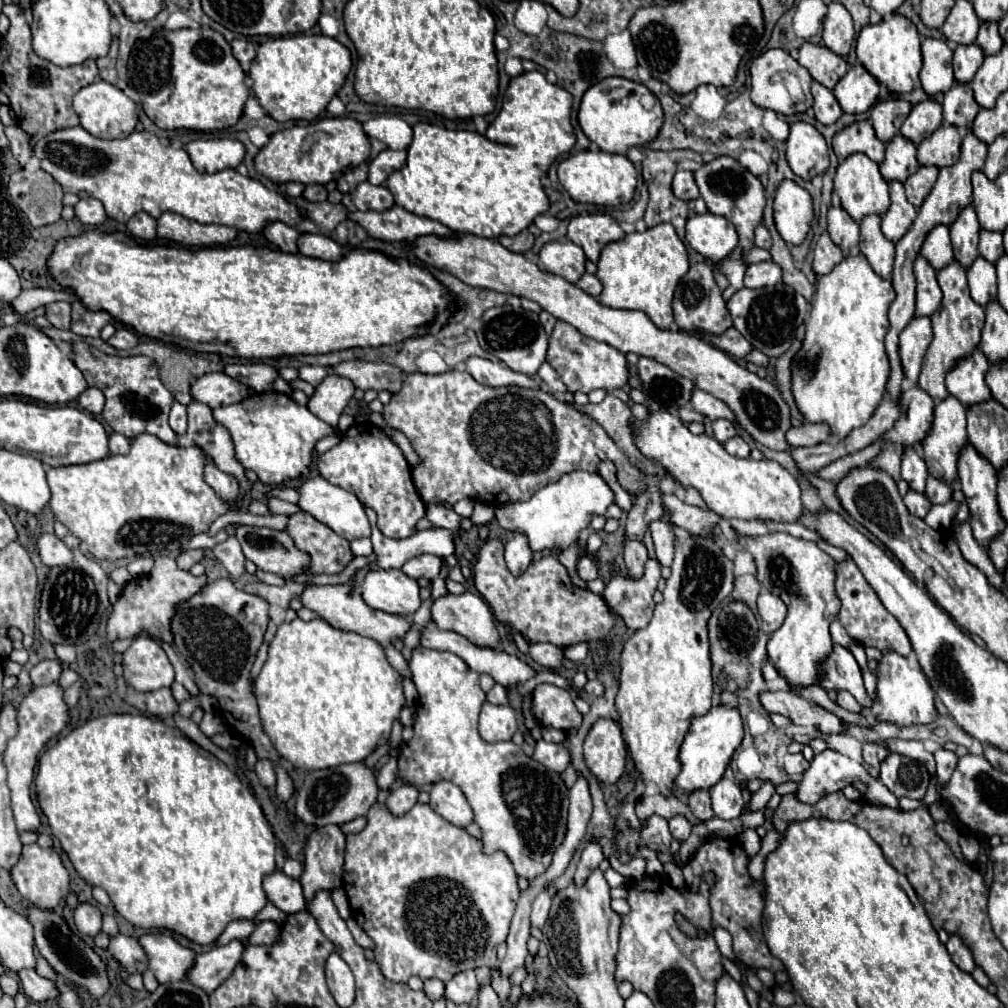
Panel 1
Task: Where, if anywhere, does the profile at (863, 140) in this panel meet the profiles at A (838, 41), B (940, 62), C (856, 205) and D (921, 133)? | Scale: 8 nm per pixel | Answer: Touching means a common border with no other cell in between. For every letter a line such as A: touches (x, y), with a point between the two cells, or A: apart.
A: apart
B: apart
C: touches (863, 154)
D: apart

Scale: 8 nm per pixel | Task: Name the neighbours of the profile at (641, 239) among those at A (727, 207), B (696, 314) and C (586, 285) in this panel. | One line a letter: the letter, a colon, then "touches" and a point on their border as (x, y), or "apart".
A: apart
B: touches (673, 296)
C: touches (601, 284)

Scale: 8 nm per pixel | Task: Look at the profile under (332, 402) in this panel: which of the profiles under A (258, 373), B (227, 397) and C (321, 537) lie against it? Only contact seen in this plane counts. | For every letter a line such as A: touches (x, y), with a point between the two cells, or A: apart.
A: apart
B: apart
C: apart

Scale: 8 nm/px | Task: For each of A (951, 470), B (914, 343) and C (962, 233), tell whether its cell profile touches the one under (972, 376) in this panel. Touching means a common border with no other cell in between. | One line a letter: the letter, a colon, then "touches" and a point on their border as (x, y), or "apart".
A: touches (959, 401)
B: apart
C: apart

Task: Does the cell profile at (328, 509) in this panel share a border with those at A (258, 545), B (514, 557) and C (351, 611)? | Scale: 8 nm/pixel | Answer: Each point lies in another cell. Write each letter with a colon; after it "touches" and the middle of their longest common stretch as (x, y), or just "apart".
A: apart
B: apart
C: apart

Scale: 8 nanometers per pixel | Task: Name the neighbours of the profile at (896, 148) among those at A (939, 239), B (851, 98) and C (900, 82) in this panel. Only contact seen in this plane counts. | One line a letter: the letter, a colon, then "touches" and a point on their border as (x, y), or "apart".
A: apart
B: apart
C: apart

